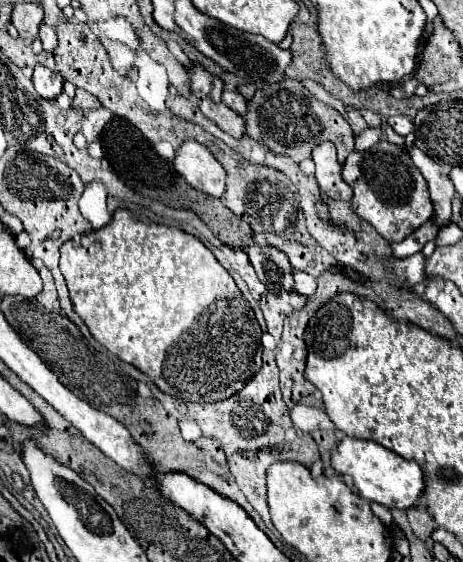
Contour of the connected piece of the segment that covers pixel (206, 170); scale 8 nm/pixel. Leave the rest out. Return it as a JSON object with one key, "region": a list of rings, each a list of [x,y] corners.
{"region":[[[185,140],[181,148],[177,150],[175,170],[197,190],[221,198],[225,192],[225,168],[221,162],[209,152],[207,146],[195,142],[195,140]]]}

